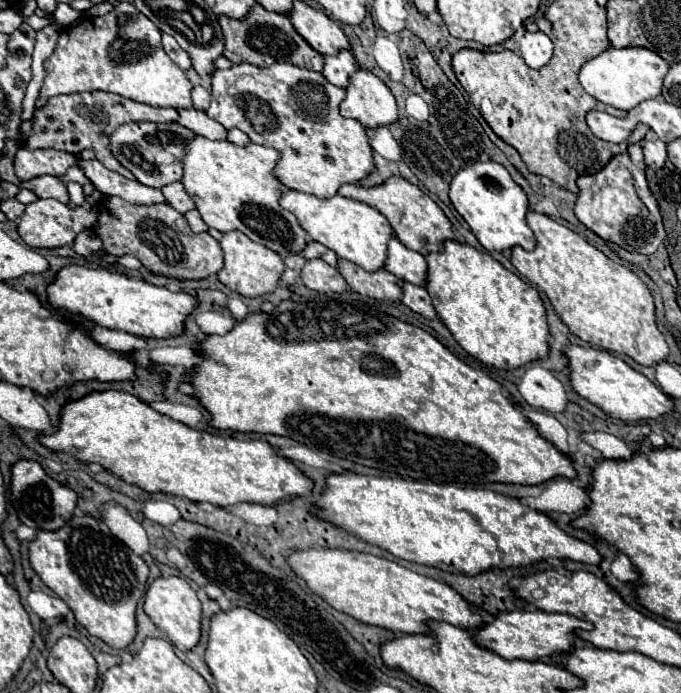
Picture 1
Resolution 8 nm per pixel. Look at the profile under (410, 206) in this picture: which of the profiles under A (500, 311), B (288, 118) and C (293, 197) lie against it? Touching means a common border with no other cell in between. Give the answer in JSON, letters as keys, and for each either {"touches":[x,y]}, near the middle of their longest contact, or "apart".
{"A":{"touches":[440,246]},"B":{"touches":[344,183]},"C":{"touches":[370,206]}}

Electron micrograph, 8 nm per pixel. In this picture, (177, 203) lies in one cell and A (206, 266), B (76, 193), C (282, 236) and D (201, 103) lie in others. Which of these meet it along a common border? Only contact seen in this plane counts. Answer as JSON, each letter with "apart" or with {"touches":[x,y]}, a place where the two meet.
{"A":{"touches":[174,208]},"B":"apart","C":{"touches":[187,193]},"D":"apart"}

